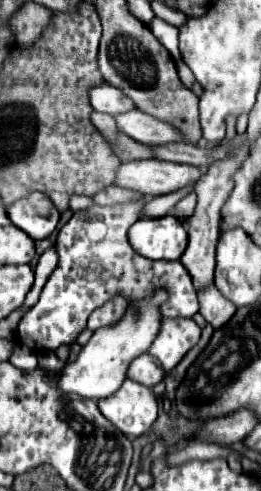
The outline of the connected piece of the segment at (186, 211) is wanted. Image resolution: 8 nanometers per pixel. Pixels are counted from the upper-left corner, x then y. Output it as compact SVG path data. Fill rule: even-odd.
M190 192L190 194L186 194L176 206L174 206L174 214L176 216L192 216L192 212L194 212L194 206L196 206L196 194L194 192Z

